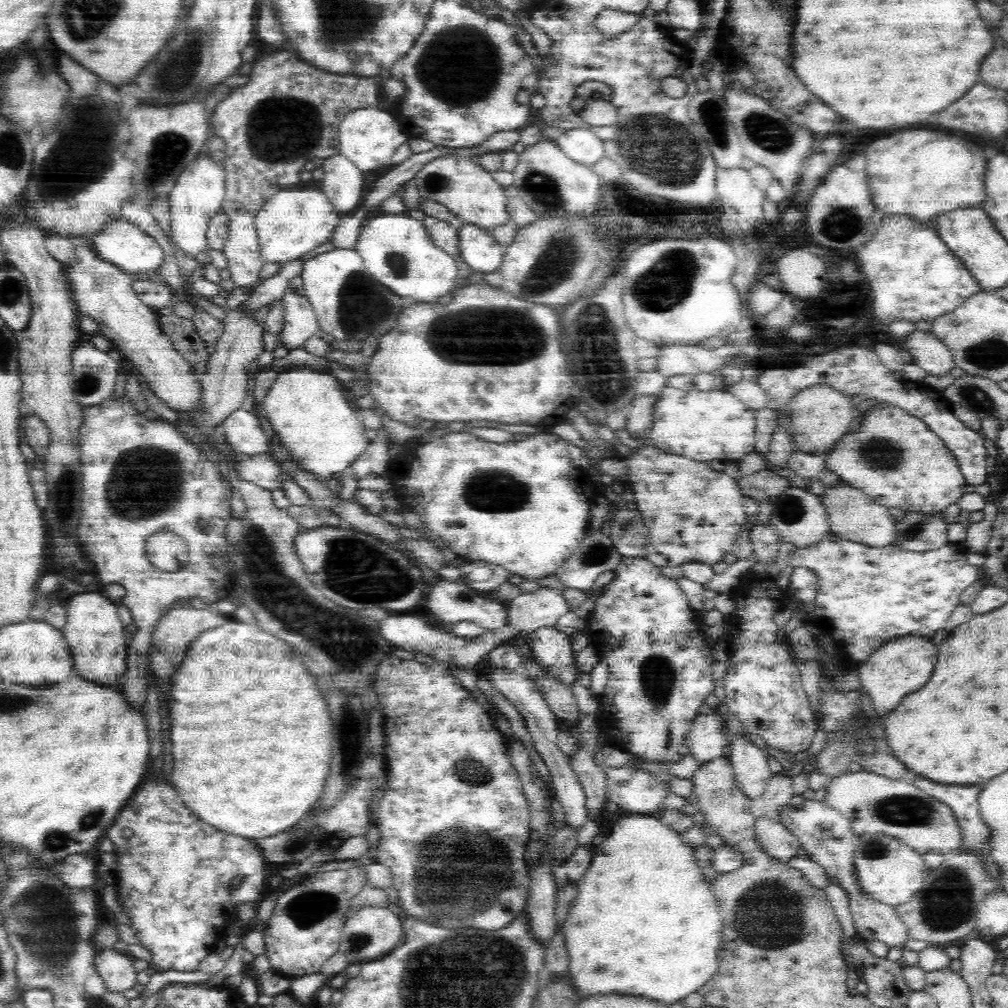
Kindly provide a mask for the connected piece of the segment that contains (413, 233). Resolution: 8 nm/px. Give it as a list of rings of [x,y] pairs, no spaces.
[[[407,212],[382,213],[364,220],[354,248],[371,277],[396,294],[408,296],[406,302],[434,302],[448,295],[461,277],[461,257],[454,257],[436,246],[423,221],[410,217]]]

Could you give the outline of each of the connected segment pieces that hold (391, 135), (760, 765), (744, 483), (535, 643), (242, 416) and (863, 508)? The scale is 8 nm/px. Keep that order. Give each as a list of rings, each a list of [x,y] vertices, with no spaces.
[[[381,106],[362,107],[346,114],[338,132],[340,153],[352,161],[362,171],[388,168],[394,152],[409,136],[398,124],[391,110],[384,110]]]
[[[733,734],[732,737],[732,741],[728,743],[730,746],[730,756],[728,759],[733,766],[736,782],[740,789],[742,789],[742,792],[751,799],[760,797],[765,793],[768,781],[773,777],[770,767],[768,767],[770,756],[762,748],[758,748],[752,742],[744,740],[742,735]]]
[[[768,469],[754,472],[750,476],[744,475],[737,482],[744,497],[750,497],[759,502],[774,499],[793,487],[786,477],[779,476]]]
[[[544,626],[538,628],[530,635],[529,649],[531,659],[535,664],[539,664],[540,669],[545,671],[549,678],[557,680],[558,683],[570,686],[574,681],[578,680],[576,674],[580,672],[575,663],[575,651],[572,650],[570,644],[571,637],[563,633],[555,626]]]
[[[235,410],[218,428],[222,441],[245,457],[266,453],[270,445],[256,412]]]
[[[840,482],[828,488],[823,496],[819,496],[826,506],[831,533],[852,542],[861,542],[868,546],[892,545],[896,540],[897,520],[888,513],[888,507],[870,499],[862,490]]]

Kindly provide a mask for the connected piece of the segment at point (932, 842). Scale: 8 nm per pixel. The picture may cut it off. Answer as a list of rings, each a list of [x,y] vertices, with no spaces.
[[[872,771],[846,772],[833,777],[832,782],[826,784],[822,789],[827,792],[823,800],[824,803],[840,811],[850,821],[854,833],[858,836],[876,833],[890,835],[900,839],[920,854],[934,851],[948,856],[954,853],[962,844],[963,828],[958,825],[958,819],[956,819],[954,811],[946,803],[938,801],[938,799],[916,787],[911,778],[889,779]]]

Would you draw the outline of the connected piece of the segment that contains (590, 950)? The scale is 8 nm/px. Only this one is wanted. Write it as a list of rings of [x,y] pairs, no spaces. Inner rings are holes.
[[[623,814],[608,831],[608,836],[599,840],[598,849],[593,854],[589,869],[581,876],[577,883],[578,894],[572,901],[572,907],[568,910],[562,926],[562,934],[565,937],[565,948],[569,955],[569,974],[572,986],[582,999],[590,996],[602,996],[601,994],[638,994],[644,998],[650,998],[655,1002],[662,1002],[668,1007],[686,998],[687,994],[697,991],[704,986],[718,969],[718,946],[722,944],[722,928],[720,922],[721,912],[718,908],[718,899],[712,891],[711,883],[706,881],[702,869],[694,860],[695,849],[682,841],[682,835],[674,831],[668,824],[660,821],[659,815]]]

